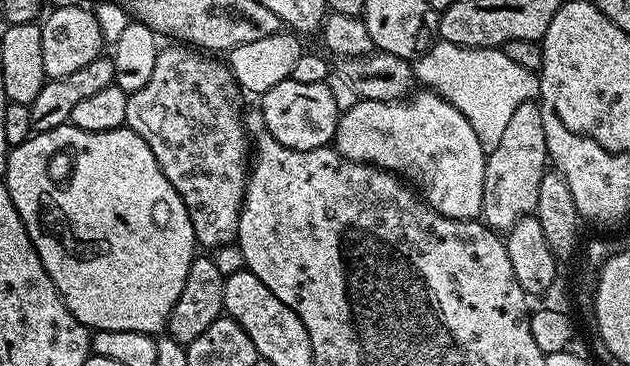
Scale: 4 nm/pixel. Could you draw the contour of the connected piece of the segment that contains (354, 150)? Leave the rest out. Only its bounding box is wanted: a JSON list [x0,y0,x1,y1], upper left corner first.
[333,93,487,220]

